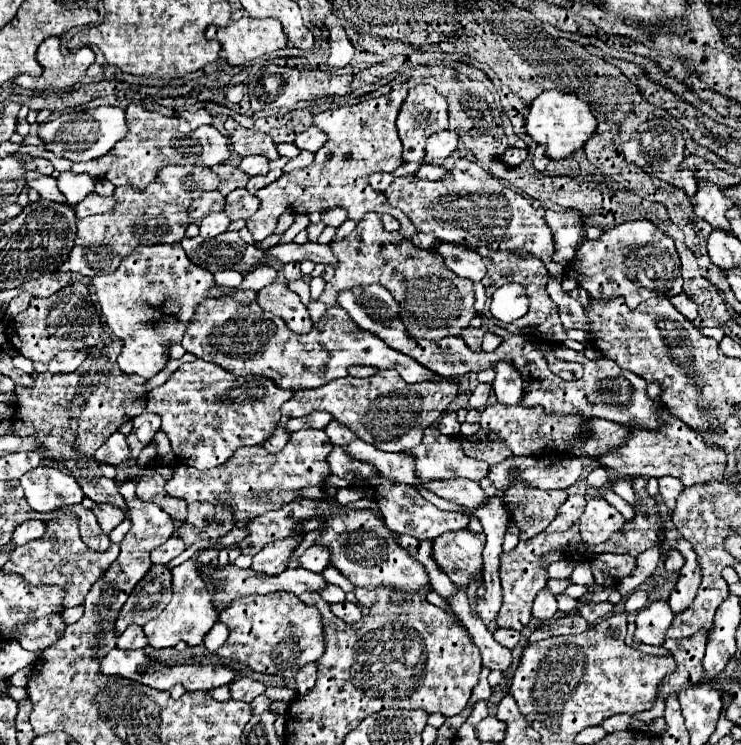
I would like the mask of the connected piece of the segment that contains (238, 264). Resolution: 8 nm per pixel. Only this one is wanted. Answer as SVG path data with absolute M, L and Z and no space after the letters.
M223 232L211 240L203 240L201 236L183 238L181 248L193 264L213 274L219 270L237 270L247 274L251 268L263 266L267 262L267 256L261 248L245 244L239 236L235 236L235 232Z

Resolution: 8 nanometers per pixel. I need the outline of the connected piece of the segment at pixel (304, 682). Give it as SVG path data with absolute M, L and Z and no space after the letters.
M307 664L307 668L299 670L299 676L295 676L299 694L309 694L317 682L317 664Z

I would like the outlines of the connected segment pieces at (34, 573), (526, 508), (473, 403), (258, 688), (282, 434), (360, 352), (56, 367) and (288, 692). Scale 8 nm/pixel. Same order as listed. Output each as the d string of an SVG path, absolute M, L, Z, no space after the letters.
M61 516L57 520L51 520L47 534L53 534L53 536L37 538L37 540L27 542L25 546L15 548L9 562L5 564L5 572L17 572L31 584L59 584L67 590L63 606L65 608L79 606L79 604L83 604L93 582L119 556L119 544L111 544L105 552L95 552L95 550L87 548L85 542L79 538L75 518L71 518L71 516Z
M517 470L509 472L511 482L503 494L511 522L519 528L519 538L539 534L557 516L559 506L567 500L567 490L539 490L517 480Z
M477 384L477 388L473 390L471 398L469 398L469 406L471 408L483 408L491 396L491 384Z
M247 676L243 678L237 678L229 684L229 690L231 690L231 698L233 700L241 700L241 702L251 702L255 696L263 694L265 686L257 680L251 680Z
M285 422L279 426L279 432L275 432L275 436L271 436L271 440L267 440L267 444L263 444L265 448L267 448L267 452L271 452L271 454L275 454L275 452L279 452L279 450L283 450L283 446L287 444L287 440L289 440L289 432L285 430Z
M227 296L207 298L199 304L181 346L197 358L219 364L235 376L259 374L275 380L281 388L295 390L319 388L335 378L343 378L353 364L375 366L379 370L397 370L399 376L411 384L441 378L411 356L389 348L371 332L359 328L341 306L331 308L331 312L327 312L327 316L323 316L323 320L319 320L307 336L295 336L287 324L279 320L279 316L263 312L257 300L249 306L241 306Z
M59 352L59 354L49 362L49 372L51 372L51 374L73 372L85 358L87 358L87 352Z
M269 686L267 690L265 690L265 696L269 698L269 700L293 700L295 696L297 696L297 692L295 690L291 690L291 688L275 688L275 686Z

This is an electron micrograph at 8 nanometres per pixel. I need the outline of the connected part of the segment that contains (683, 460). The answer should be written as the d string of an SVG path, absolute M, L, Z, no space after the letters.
M675 416L667 420L667 428L661 428L659 432L647 432L641 428L631 428L631 432L633 436L621 448L597 458L597 464L615 468L623 476L675 476L685 486L711 480L721 482L725 476L725 450L721 446L709 446L697 430L685 426Z

